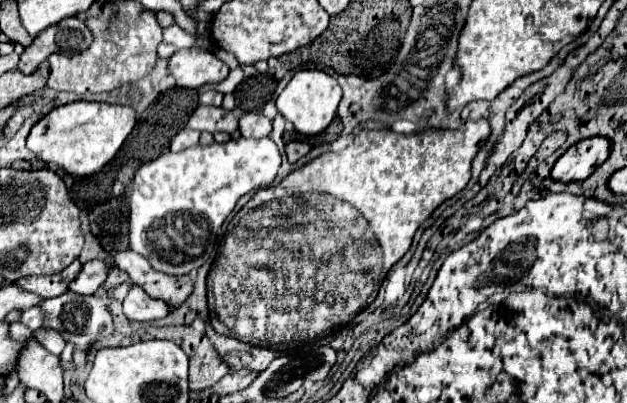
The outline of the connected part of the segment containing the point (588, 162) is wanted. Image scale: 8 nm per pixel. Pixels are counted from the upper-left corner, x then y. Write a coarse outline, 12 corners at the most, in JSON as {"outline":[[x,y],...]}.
{"outline":[[605,137],[579,141],[551,171],[567,185],[587,179],[609,157]]}

